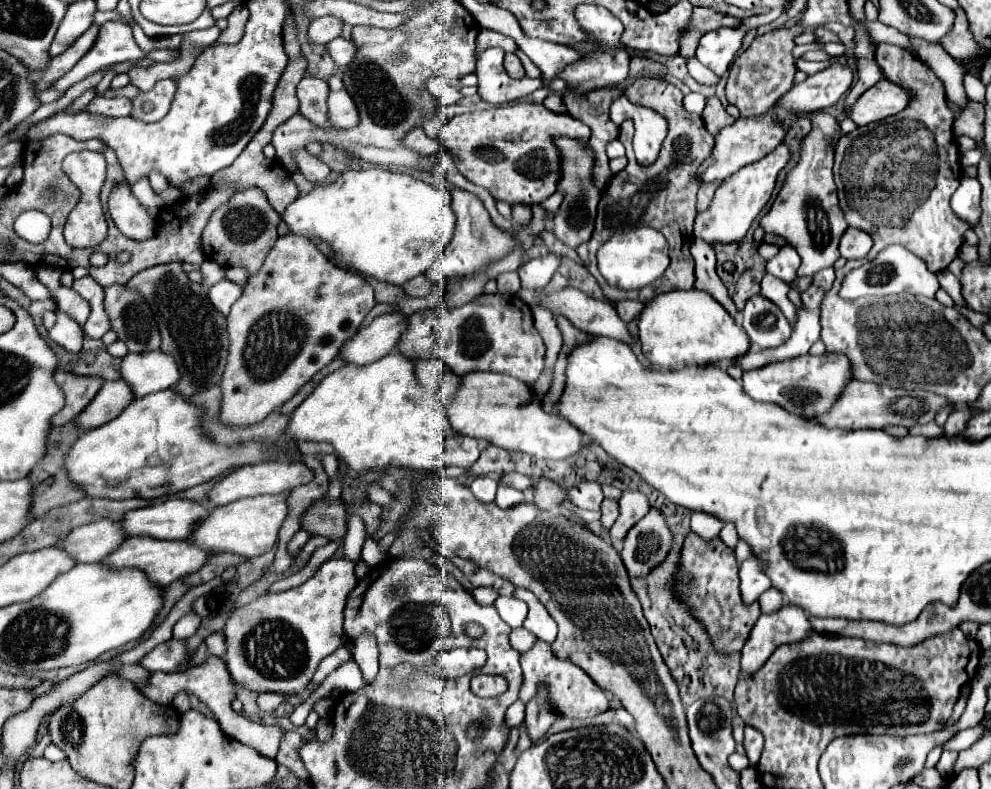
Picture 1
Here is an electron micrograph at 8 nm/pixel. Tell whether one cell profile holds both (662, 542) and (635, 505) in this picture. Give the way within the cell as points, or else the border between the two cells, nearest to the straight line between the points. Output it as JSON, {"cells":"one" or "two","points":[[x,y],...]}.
{"cells":"two","points":[[623,541],[624,537],[628,534],[628,531],[642,517],[644,517],[644,515],[652,507]]}

